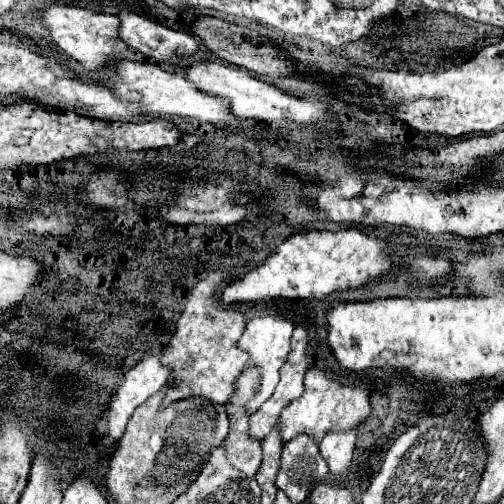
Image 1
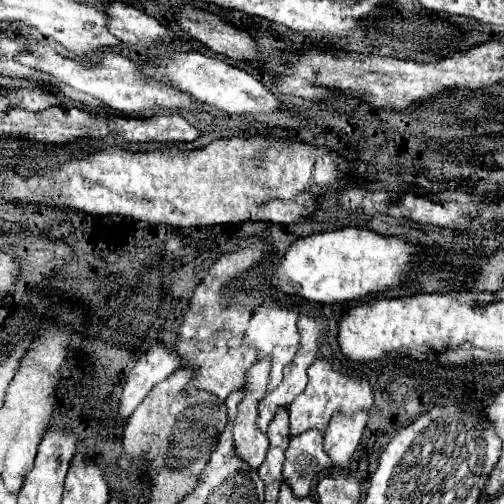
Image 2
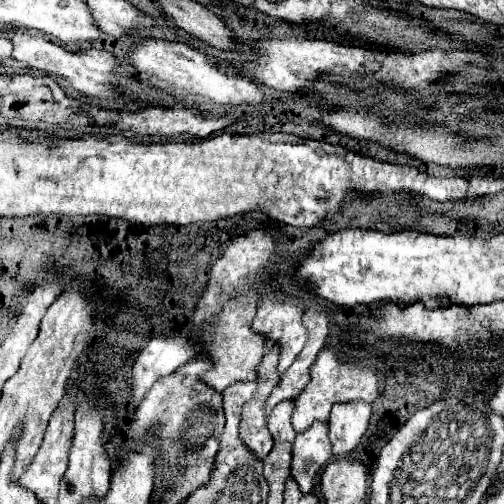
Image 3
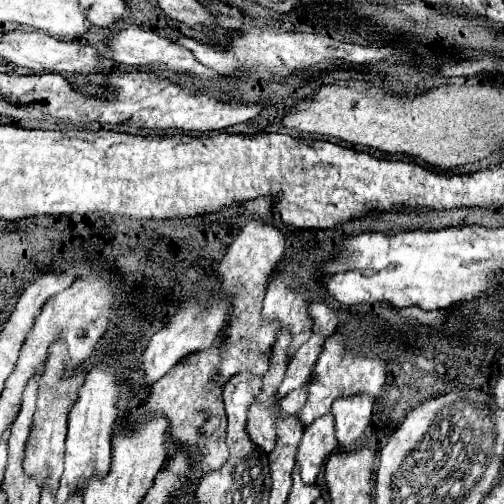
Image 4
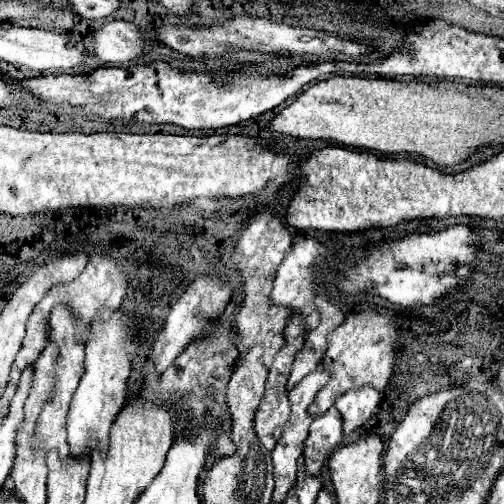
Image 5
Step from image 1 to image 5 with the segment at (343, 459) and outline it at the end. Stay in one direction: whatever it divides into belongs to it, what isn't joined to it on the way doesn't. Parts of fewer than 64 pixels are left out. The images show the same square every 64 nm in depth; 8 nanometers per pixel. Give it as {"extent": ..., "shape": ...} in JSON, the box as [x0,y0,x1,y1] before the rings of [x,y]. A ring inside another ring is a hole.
{"extent":[334,386,382,434],"shape":[[[374,386],[354,388],[338,396],[334,406],[340,410],[344,418],[344,432],[350,434],[356,428],[364,426],[370,420],[372,410],[380,404],[380,400],[382,400],[382,392],[376,390]]]}

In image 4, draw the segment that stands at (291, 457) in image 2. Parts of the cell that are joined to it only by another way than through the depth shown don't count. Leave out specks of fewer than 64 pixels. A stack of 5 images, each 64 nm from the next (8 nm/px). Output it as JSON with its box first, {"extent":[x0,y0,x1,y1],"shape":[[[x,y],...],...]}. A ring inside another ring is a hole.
{"extent":[296,414,338,484],"shape":[[[326,414],[314,420],[312,424],[308,424],[308,428],[304,428],[296,464],[300,466],[300,474],[306,484],[316,482],[318,472],[322,470],[322,466],[326,464],[328,456],[334,450],[338,450],[338,440],[336,440],[332,414]]]}

